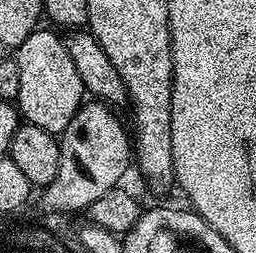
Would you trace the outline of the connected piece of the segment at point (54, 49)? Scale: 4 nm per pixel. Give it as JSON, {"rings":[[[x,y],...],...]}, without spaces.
{"rings":[[[39,27],[32,35],[28,35],[28,39],[24,39],[24,43],[20,43],[16,54],[20,67],[16,108],[25,124],[60,135],[83,106],[84,90],[80,83],[80,71],[76,71],[76,63],[72,63],[72,55],[68,55],[65,40],[61,36],[58,38],[53,28],[50,29]]]}

